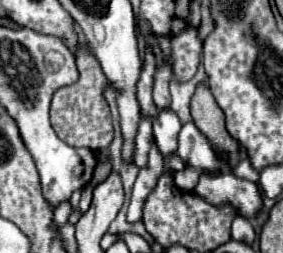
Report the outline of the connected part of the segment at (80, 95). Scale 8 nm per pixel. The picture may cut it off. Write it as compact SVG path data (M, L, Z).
M77 45L75 51L79 79L73 85L65 85L53 93L51 99L51 125L61 141L71 147L109 147L113 141L113 123L109 105L105 101L105 89L111 87L95 53L89 45Z

